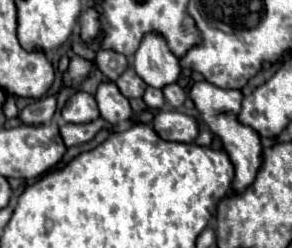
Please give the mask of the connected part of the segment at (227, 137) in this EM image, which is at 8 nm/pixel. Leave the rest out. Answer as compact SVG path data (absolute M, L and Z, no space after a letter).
M200 81L190 87L190 99L194 101L194 107L198 109L202 123L208 125L212 129L212 133L222 141L226 153L230 155L230 159L236 167L236 177L234 177L230 193L246 191L246 187L250 187L250 183L254 183L254 179L260 171L262 143L260 143L260 135L252 127L242 125L238 119L238 113L242 107L242 93L236 89L220 89L208 81Z

